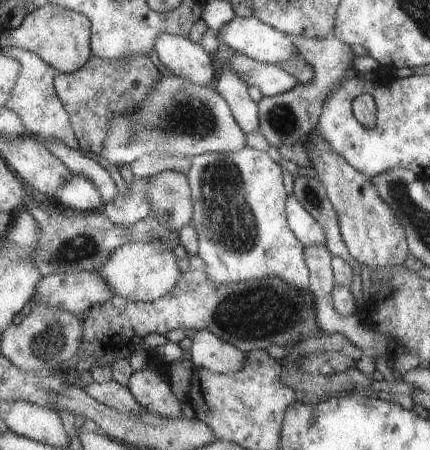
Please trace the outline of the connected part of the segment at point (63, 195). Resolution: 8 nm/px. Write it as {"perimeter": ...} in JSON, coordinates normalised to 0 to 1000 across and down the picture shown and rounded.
{"perimeter":[[[167,389],[130,429],[130,451],[140,451],[140,469],[158,469],[158,464],[181,464],[191,473],[200,469],[219,469],[237,456],[233,429],[223,420],[223,411],[209,407],[209,398],[191,393],[191,389]]]}

